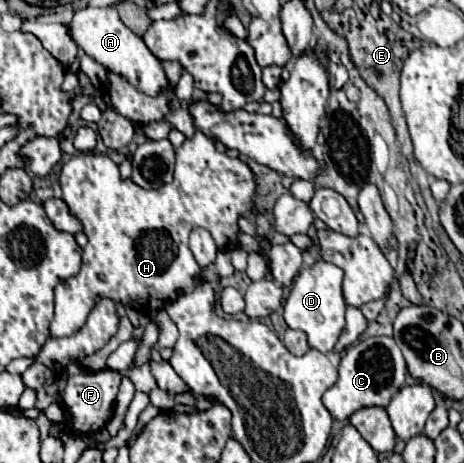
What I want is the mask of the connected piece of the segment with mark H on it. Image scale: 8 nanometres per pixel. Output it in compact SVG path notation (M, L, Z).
M196 131L192 139L186 139L182 143L182 147L176 151L176 171L174 171L174 181L168 183L168 185L162 185L158 189L142 189L138 187L132 179L122 179L120 177L120 169L118 165L108 157L108 155L102 155L102 153L80 153L80 155L74 155L70 157L62 169L60 169L60 187L62 187L62 201L70 207L70 213L82 223L82 229L84 233L88 235L88 245L84 247L82 251L82 269L78 275L70 277L70 279L64 279L62 283L58 283L56 287L56 309L54 309L54 319L50 323L50 335L52 337L68 337L72 333L76 333L84 323L86 323L86 317L88 313L92 311L94 307L94 301L96 297L108 297L112 299L114 303L122 303L122 305L132 305L138 313L146 313L146 315L156 315L158 311L166 309L168 303L172 303L178 295L184 295L184 293L190 293L198 287L198 281L202 277L202 267L196 263L190 247L188 247L188 237L194 229L202 227L206 231L210 231L212 239L216 241L218 249L226 247L226 249L238 249L240 247L240 241L238 241L238 233L240 233L240 227L238 227L238 219L240 217L250 217L254 213L254 195L256 195L256 187L258 187L258 181L256 181L256 175L254 171L240 159L232 159L224 153L220 153L216 147L214 147L214 141L210 141L202 131Z

